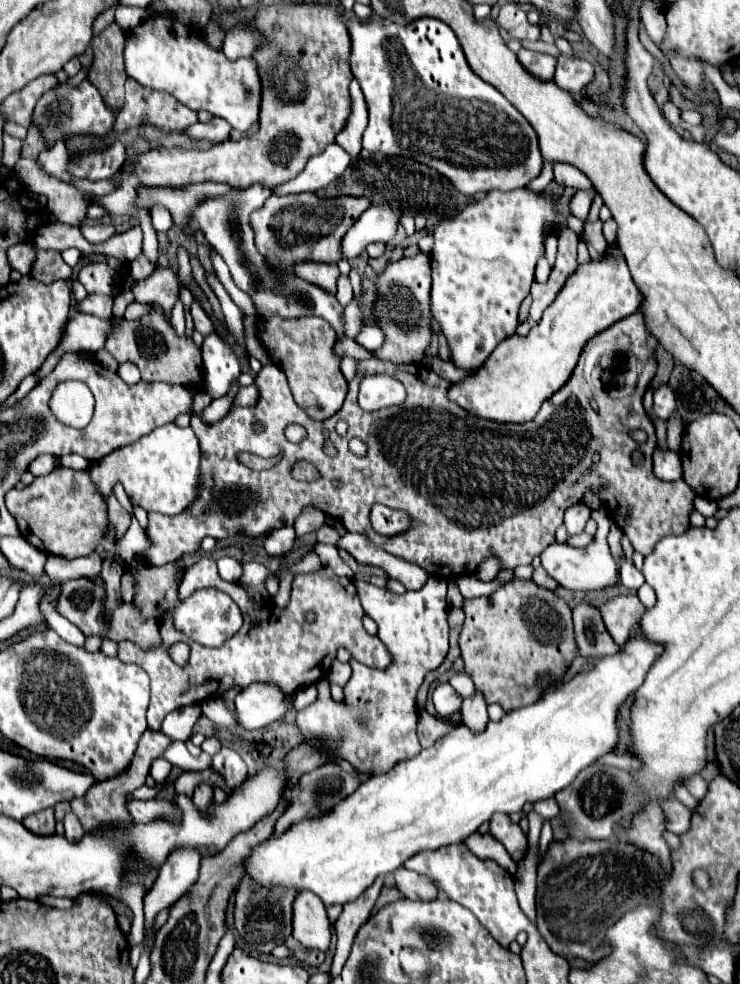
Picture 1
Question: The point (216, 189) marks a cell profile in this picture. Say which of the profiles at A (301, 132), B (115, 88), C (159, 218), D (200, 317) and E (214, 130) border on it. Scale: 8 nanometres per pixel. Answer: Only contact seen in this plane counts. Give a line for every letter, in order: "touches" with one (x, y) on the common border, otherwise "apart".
A: touches (187, 185)
B: apart
C: touches (165, 207)
D: apart
E: apart

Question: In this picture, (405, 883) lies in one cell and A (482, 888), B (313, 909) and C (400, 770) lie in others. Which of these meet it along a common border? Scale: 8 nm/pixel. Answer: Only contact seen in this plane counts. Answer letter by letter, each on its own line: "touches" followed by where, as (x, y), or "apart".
A: touches (425, 877)
B: apart
C: touches (396, 868)

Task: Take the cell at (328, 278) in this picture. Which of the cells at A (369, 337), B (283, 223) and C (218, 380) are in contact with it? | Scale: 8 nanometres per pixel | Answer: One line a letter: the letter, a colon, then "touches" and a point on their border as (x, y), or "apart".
A: apart
B: touches (312, 260)
C: apart

